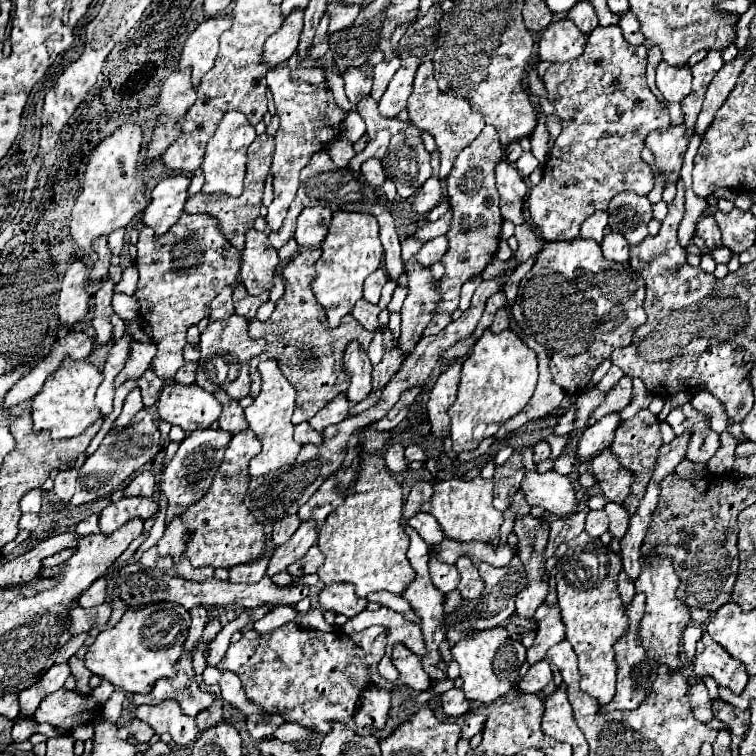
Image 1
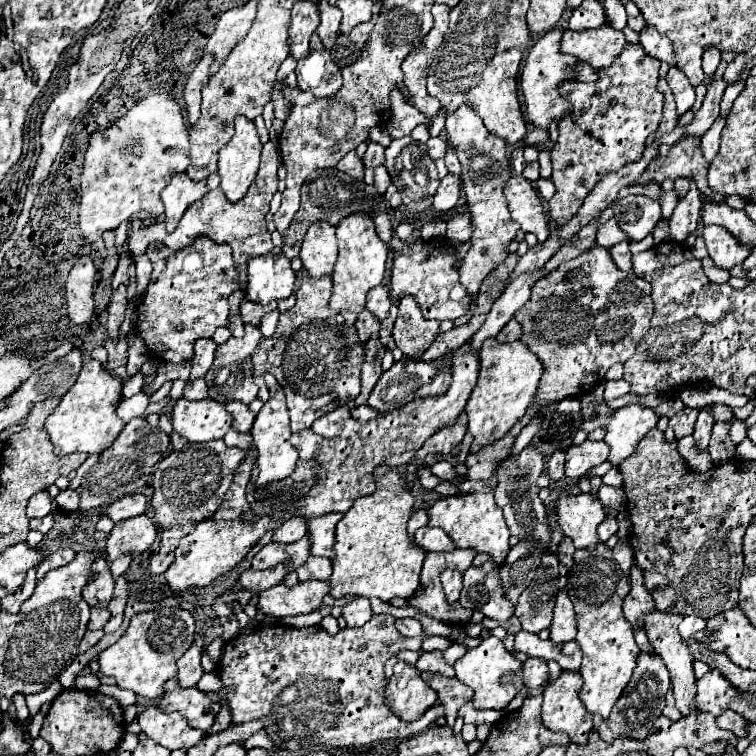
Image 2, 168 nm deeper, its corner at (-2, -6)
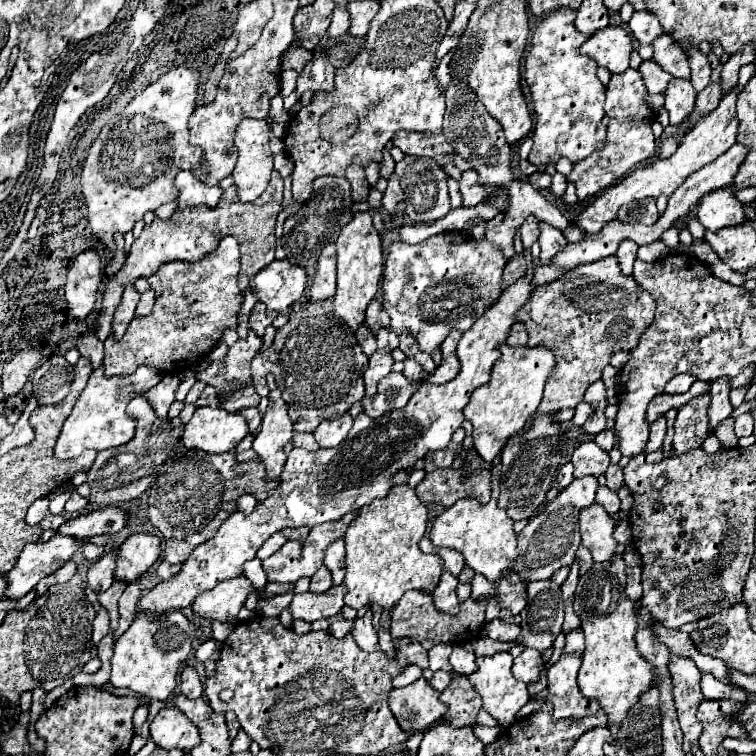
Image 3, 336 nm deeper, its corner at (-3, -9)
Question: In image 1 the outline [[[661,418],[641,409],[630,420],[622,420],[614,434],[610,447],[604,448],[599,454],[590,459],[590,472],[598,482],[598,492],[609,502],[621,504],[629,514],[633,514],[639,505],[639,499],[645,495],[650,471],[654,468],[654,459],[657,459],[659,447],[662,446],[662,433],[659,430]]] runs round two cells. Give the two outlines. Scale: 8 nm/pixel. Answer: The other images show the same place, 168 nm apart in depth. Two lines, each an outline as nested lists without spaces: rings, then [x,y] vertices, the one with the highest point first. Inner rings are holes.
[[[641,409],[638,414],[635,414],[630,420],[622,420],[621,425],[617,427],[614,434],[614,440],[610,448],[612,448],[615,457],[623,468],[628,468],[629,471],[635,474],[632,492],[629,497],[623,501],[623,506],[629,514],[633,514],[639,505],[639,499],[645,495],[647,483],[650,479],[650,471],[654,468],[654,459],[657,459],[659,447],[662,446],[662,433],[659,430],[659,422],[661,418],[650,412],[650,410]]]
[[[607,447],[589,461],[590,472],[598,482],[598,492],[609,502],[623,504],[632,492],[635,474],[623,468],[612,448]]]

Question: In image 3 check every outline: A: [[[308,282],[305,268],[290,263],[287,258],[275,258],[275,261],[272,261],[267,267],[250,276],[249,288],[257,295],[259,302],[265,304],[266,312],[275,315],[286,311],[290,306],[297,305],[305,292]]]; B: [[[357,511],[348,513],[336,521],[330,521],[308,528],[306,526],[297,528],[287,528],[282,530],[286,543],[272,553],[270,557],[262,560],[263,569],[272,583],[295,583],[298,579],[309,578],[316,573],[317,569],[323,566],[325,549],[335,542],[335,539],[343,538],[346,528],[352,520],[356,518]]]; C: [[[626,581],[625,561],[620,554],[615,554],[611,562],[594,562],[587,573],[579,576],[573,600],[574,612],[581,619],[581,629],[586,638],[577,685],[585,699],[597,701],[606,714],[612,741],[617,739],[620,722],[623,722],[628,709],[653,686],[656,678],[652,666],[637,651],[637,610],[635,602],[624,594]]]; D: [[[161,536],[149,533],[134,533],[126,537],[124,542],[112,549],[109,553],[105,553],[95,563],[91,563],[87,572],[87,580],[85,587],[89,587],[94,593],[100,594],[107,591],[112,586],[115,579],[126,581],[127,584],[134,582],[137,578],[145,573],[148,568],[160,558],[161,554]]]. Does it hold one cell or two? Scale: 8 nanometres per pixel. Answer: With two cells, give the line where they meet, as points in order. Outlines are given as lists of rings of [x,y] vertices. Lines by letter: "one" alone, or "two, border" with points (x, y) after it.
A: one
B: two, border (310, 528), (304, 538), (300, 540), (287, 540)
C: one
D: two, border (115, 549), (113, 571), (115, 578)

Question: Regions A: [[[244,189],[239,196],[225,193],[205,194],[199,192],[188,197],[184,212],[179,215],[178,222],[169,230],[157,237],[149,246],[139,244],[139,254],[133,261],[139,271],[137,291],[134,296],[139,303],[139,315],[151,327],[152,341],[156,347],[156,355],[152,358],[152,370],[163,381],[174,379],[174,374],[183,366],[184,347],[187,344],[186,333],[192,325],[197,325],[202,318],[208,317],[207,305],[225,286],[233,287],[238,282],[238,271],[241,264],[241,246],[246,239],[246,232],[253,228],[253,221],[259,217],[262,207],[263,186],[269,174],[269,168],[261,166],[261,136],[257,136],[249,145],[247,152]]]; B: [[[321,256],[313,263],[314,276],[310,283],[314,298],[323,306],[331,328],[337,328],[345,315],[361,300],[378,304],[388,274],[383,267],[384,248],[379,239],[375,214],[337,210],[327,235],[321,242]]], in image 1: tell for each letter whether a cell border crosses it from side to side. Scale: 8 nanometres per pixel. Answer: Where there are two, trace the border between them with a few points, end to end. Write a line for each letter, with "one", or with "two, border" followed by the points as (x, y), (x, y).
A: two, border (184, 212), (202, 212), (212, 215), (219, 222), (220, 231), (238, 250)
B: two, border (382, 266), (377, 267), (364, 280), (363, 297)

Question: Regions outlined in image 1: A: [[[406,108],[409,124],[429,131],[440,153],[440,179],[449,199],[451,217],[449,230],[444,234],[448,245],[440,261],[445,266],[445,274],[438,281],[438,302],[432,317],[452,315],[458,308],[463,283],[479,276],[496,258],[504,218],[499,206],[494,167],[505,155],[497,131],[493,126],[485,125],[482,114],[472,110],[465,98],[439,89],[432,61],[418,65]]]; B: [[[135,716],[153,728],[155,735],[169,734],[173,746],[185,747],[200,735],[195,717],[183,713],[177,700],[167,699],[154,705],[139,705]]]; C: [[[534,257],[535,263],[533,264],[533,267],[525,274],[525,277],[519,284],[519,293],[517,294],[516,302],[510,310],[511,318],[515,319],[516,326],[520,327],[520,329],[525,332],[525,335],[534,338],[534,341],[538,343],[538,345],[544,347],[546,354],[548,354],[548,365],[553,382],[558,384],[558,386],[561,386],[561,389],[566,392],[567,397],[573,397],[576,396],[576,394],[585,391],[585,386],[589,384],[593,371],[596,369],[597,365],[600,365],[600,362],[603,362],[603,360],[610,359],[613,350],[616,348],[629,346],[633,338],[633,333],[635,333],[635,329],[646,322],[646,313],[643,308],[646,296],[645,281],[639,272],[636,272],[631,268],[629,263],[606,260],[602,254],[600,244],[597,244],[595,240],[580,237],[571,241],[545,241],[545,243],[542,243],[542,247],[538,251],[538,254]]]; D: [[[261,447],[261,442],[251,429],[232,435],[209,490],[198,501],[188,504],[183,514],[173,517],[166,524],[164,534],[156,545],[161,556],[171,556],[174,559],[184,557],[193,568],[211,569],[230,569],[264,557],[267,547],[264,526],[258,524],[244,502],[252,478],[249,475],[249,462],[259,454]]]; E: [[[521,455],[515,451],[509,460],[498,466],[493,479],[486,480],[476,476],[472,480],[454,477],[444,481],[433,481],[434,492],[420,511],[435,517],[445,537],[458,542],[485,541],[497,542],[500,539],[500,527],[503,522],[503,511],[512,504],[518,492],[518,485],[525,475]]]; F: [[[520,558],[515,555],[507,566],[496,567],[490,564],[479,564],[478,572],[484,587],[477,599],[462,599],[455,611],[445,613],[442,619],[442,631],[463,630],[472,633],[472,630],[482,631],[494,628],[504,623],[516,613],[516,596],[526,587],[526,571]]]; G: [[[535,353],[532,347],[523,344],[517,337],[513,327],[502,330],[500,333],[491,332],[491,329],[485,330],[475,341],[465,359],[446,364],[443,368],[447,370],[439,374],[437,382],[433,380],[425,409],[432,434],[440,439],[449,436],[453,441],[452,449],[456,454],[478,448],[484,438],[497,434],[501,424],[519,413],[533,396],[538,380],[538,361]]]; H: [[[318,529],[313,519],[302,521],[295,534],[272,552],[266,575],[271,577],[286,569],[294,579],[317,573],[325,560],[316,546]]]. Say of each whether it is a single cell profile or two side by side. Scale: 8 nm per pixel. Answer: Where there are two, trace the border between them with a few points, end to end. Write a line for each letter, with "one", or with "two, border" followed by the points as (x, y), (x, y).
A: two, border (485, 125), (456, 156), (447, 177), (442, 181)
B: one
C: one
D: two, border (178, 517), (188, 535), (184, 543), (182, 556)
E: two, border (492, 479), (491, 503), (501, 513)
F: one
G: two, border (464, 359), (459, 371), (456, 395), (447, 409), (449, 419), (447, 435)
H: two, border (315, 545), (300, 557), (286, 568)

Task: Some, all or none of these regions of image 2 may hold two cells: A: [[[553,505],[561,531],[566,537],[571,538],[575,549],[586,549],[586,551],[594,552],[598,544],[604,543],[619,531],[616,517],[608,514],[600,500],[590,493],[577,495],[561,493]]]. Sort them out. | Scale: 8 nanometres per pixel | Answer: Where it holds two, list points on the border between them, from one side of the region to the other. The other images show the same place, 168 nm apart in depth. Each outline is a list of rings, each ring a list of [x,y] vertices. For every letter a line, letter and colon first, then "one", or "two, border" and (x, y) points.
A: two, border (608, 514), (597, 527), (600, 542)

